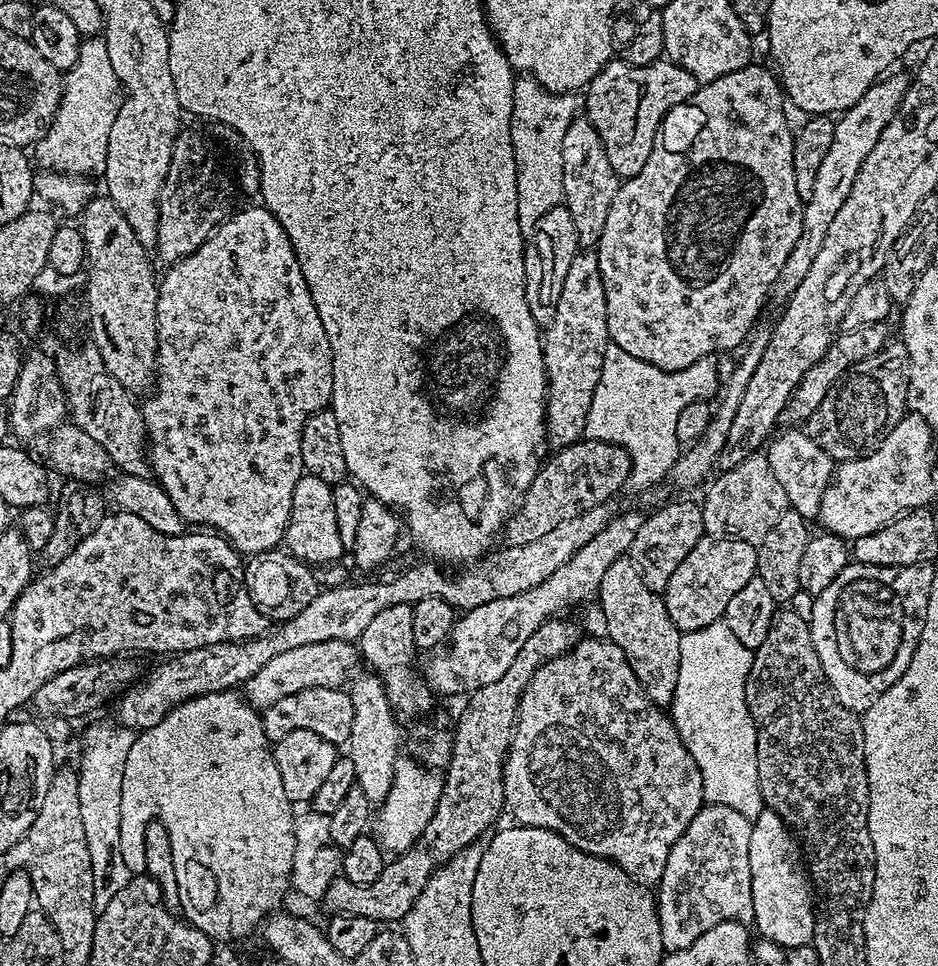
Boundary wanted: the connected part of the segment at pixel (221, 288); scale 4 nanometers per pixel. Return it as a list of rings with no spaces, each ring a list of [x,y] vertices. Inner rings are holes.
[[[263,206],[244,208],[241,212],[233,211],[212,233],[212,237],[202,242],[198,250],[194,250],[194,254],[177,260],[167,271],[164,281],[163,278],[159,281],[156,302],[155,383],[151,391],[143,397],[144,404],[142,400],[146,455],[150,461],[151,475],[164,488],[164,493],[173,500],[185,525],[207,525],[245,557],[273,551],[284,539],[284,531],[290,518],[290,506],[294,502],[294,486],[298,486],[300,477],[305,475],[302,466],[302,426],[308,416],[325,411],[332,403],[332,351],[326,338],[326,330],[322,330],[322,318],[318,318],[314,298],[310,298],[306,278],[298,266],[298,258],[294,254],[286,230],[282,230],[278,218],[274,218],[274,214]]]

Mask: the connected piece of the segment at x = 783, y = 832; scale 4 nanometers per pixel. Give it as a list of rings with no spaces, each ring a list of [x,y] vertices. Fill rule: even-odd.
[[[762,811],[750,830],[750,886],[754,898],[754,928],[763,939],[785,950],[812,943],[814,934],[814,892],[802,863],[796,837],[776,812]]]

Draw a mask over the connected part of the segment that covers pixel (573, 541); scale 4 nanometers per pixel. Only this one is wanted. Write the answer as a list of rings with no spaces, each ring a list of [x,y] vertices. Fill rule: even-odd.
[[[611,503],[599,504],[574,518],[566,518],[559,526],[554,526],[542,538],[535,542],[526,542],[522,546],[504,546],[501,552],[493,551],[487,558],[461,567],[453,576],[447,576],[445,569],[436,562],[416,564],[405,570],[401,576],[388,580],[385,584],[356,584],[339,588],[324,588],[294,618],[273,623],[268,631],[260,636],[238,642],[218,642],[207,644],[194,650],[186,650],[169,655],[157,668],[147,669],[146,675],[132,685],[119,697],[119,723],[125,728],[143,730],[162,722],[162,718],[172,708],[182,702],[193,700],[196,696],[211,692],[227,692],[239,689],[270,658],[298,646],[310,646],[314,642],[331,640],[359,641],[362,630],[370,626],[375,615],[386,610],[386,606],[416,604],[422,598],[442,598],[450,607],[467,610],[482,606],[485,602],[494,602],[494,598],[510,598],[514,594],[529,592],[538,582],[546,582],[558,566],[566,566],[594,534],[605,528],[614,515]]]

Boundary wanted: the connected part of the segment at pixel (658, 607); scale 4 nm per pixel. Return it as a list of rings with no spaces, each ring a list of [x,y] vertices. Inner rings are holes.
[[[625,558],[614,562],[606,574],[602,577],[598,603],[602,614],[606,614],[606,626],[608,627],[607,639],[618,645],[622,654],[626,654],[626,662],[630,670],[638,678],[642,690],[659,708],[667,709],[674,698],[674,686],[678,684],[678,658],[680,657],[680,638],[682,633],[676,629],[674,622],[670,622],[670,614],[664,605],[661,593],[651,592],[646,582],[640,577],[640,569]]]

